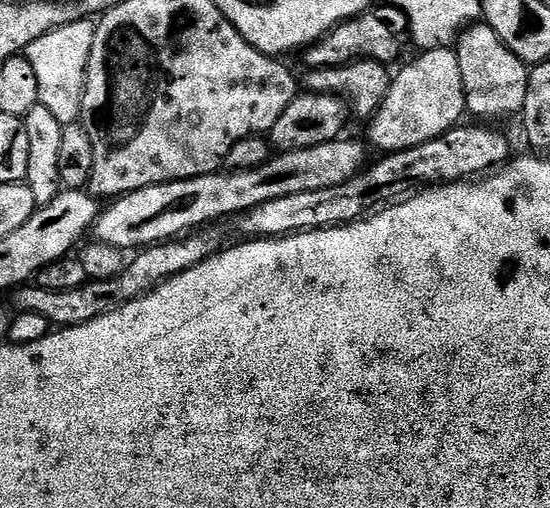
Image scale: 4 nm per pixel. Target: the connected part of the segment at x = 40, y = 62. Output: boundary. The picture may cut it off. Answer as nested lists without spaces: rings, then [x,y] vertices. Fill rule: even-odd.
[[[83,18],[60,26],[27,46],[25,55],[32,62],[32,70],[36,73],[36,82],[40,82],[39,104],[48,106],[56,122],[61,124],[79,123],[82,115],[82,99],[86,85],[86,67],[92,54],[95,21]]]

